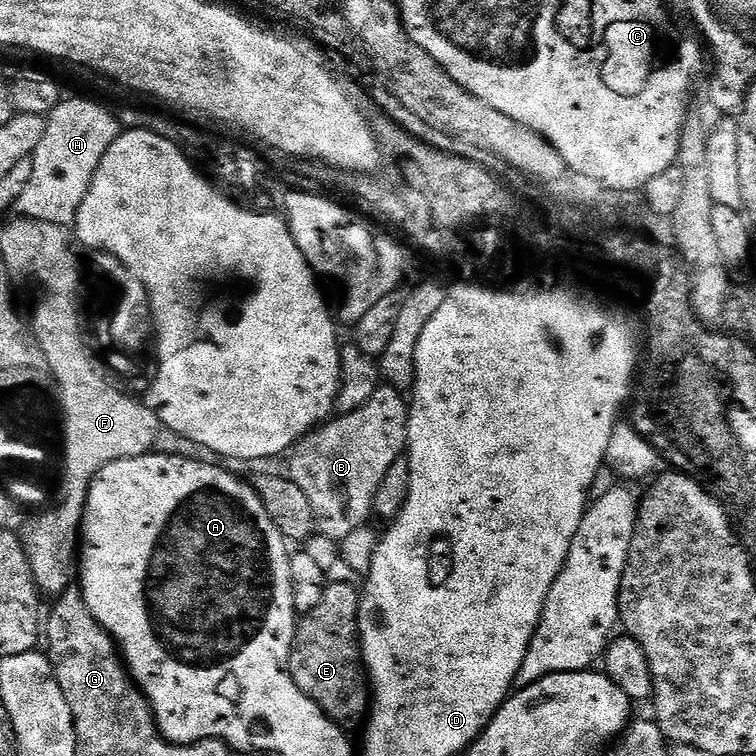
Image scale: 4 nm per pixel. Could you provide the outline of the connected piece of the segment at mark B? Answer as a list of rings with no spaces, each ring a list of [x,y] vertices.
[[[382,386],[372,396],[367,397],[363,406],[353,412],[346,412],[329,419],[323,426],[308,433],[295,445],[292,456],[290,479],[302,490],[313,506],[316,515],[337,532],[340,538],[348,536],[365,523],[364,520],[374,512],[376,495],[388,471],[404,455],[408,446],[408,410],[410,404],[399,387]]]

